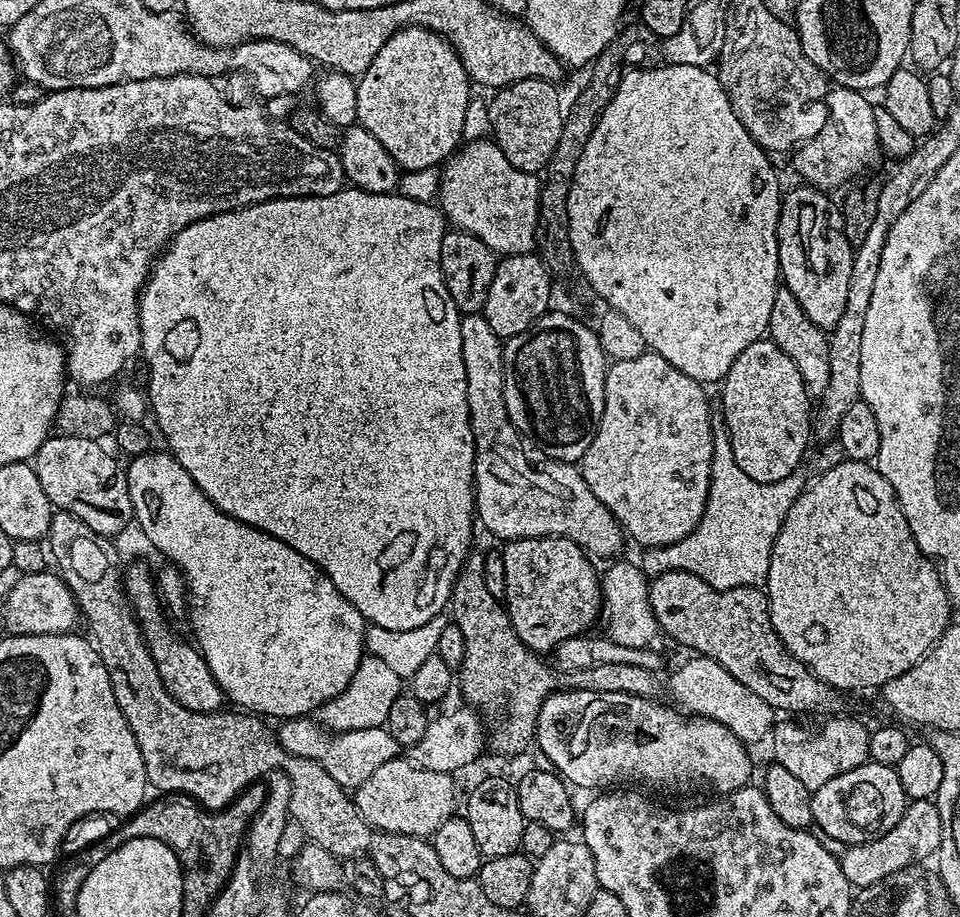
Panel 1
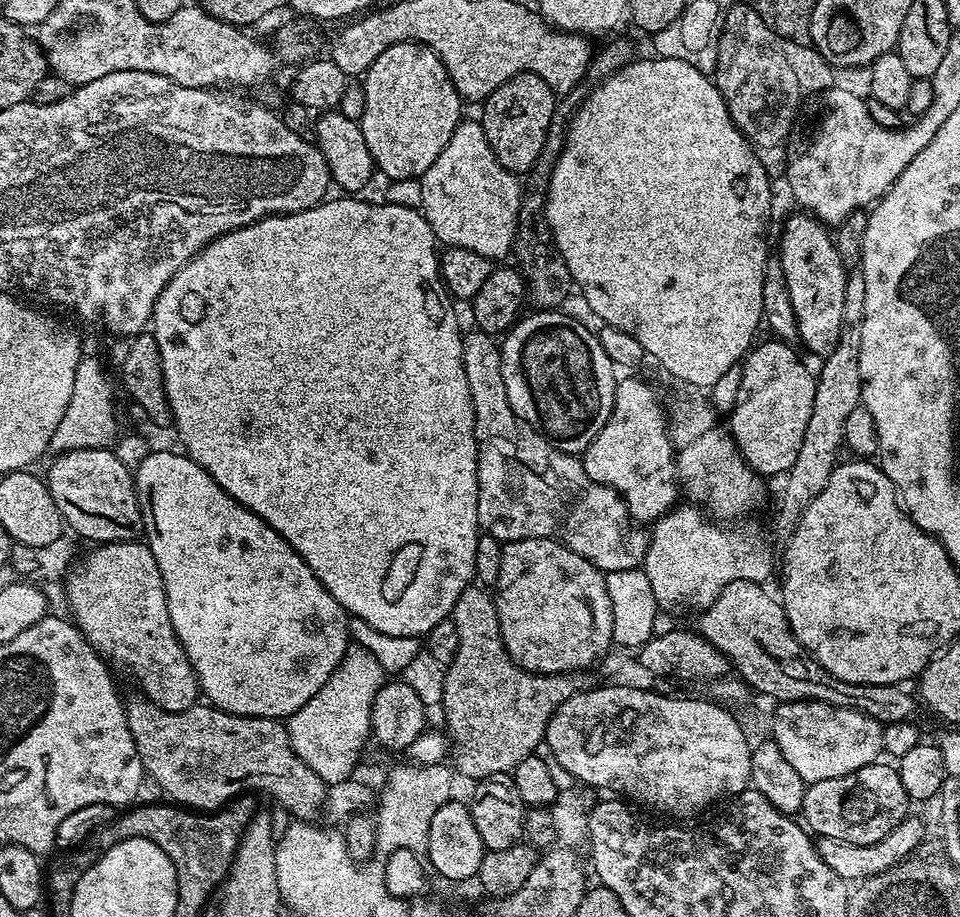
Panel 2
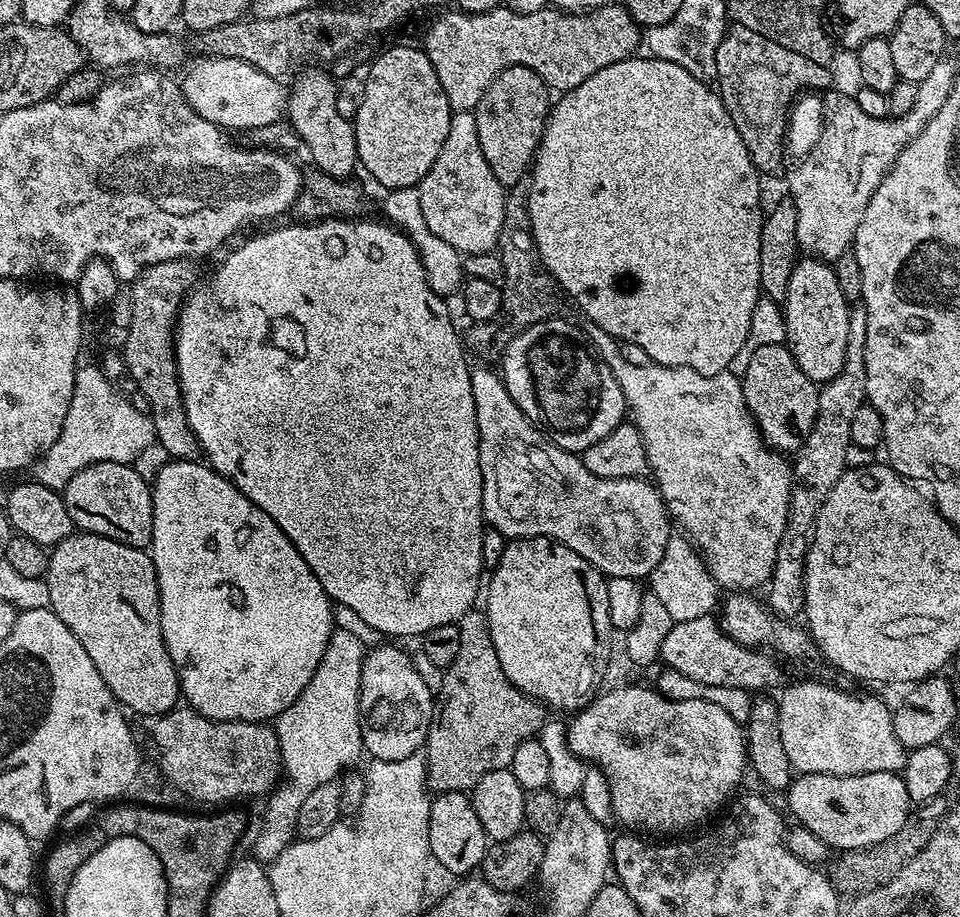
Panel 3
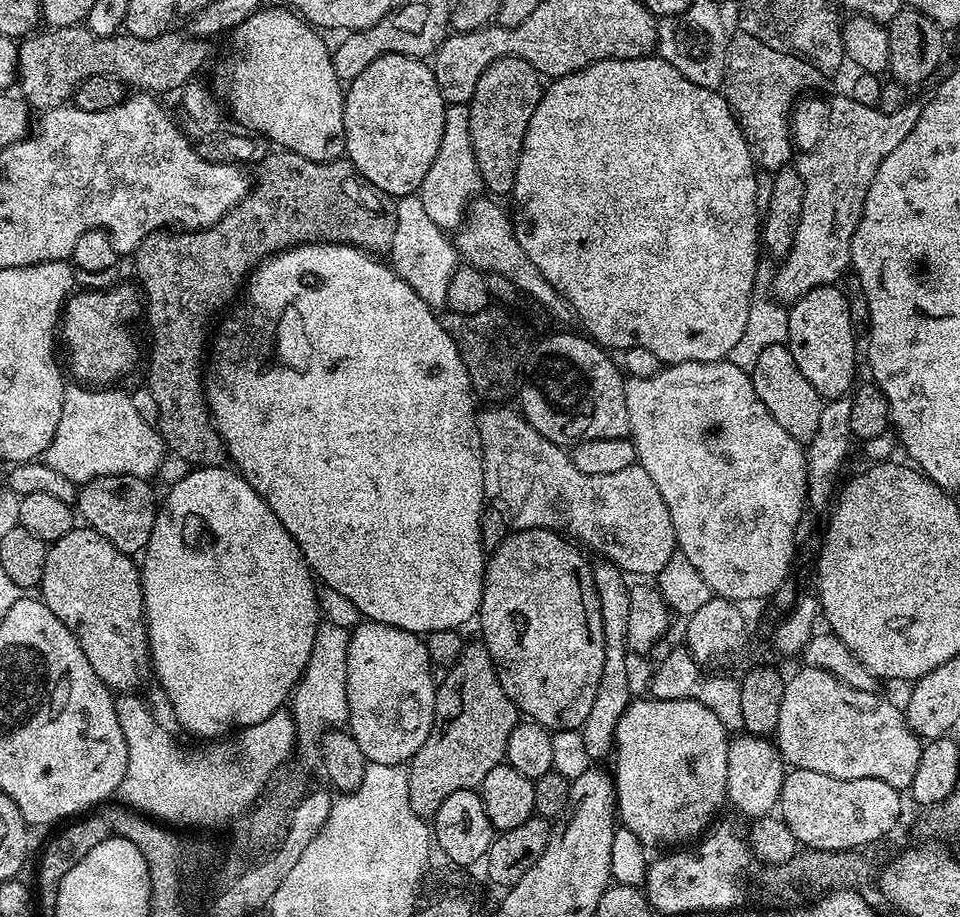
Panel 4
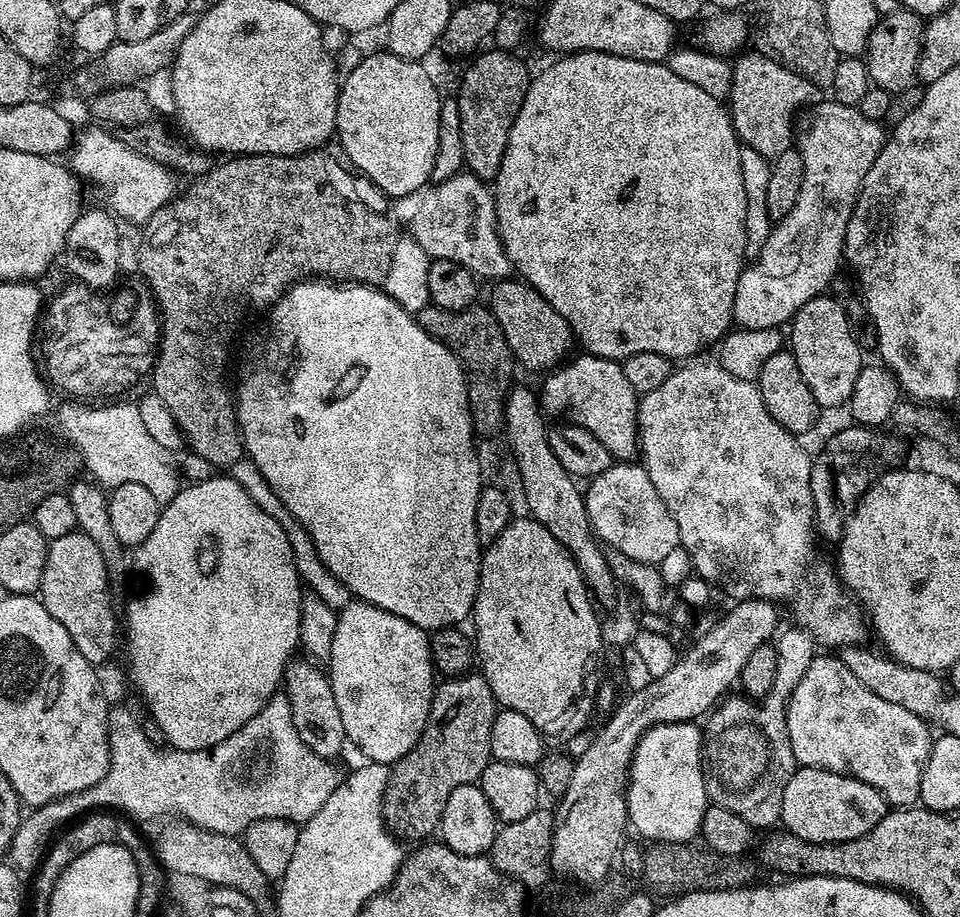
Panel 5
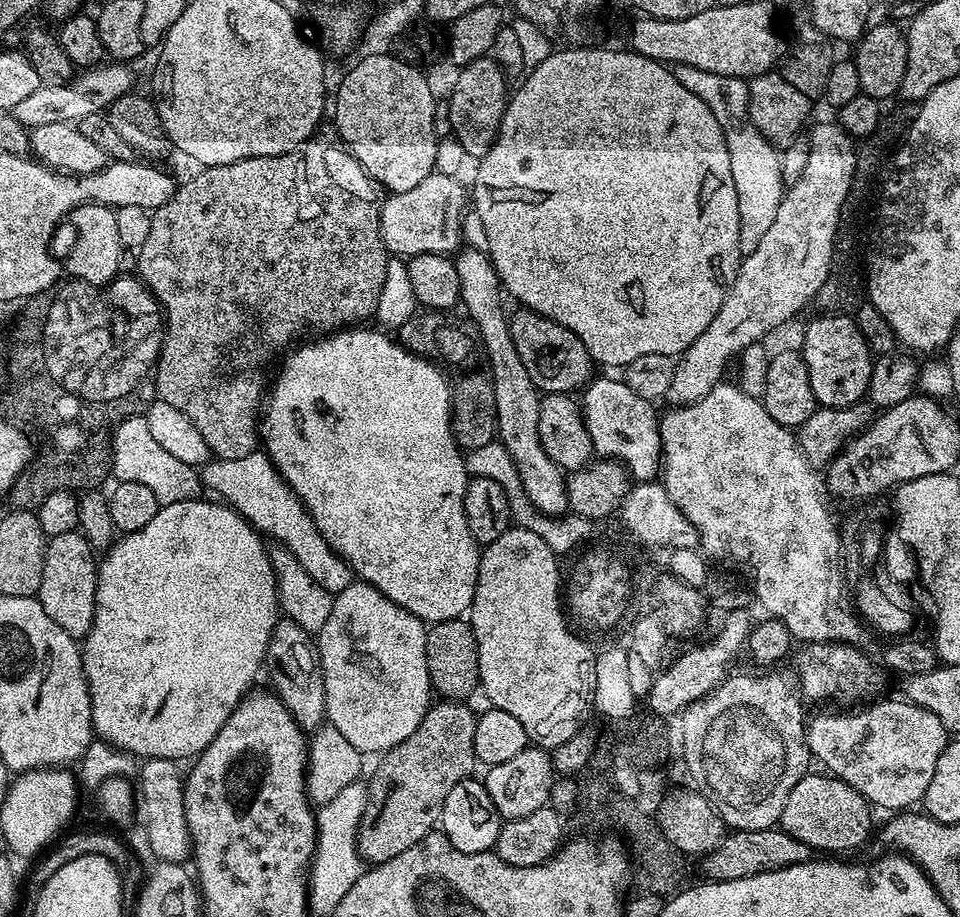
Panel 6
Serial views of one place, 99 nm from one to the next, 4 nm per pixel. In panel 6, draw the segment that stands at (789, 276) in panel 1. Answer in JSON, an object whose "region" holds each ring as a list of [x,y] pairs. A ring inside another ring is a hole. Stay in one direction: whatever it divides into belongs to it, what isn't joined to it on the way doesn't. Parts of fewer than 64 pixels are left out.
{"region":[[[820,314],[804,328],[802,355],[810,374],[810,390],[821,408],[846,408],[867,397],[873,353],[862,338],[855,319],[848,314]]]}

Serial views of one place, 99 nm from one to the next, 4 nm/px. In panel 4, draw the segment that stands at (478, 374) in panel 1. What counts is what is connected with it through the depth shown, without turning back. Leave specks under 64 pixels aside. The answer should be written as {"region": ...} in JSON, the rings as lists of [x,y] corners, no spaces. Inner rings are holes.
{"region":[[[508,406],[481,407],[476,425],[482,442],[484,498],[496,503],[493,505],[504,513],[509,529],[557,528],[567,533],[573,541],[581,545],[589,544],[597,552],[597,557],[616,564],[625,574],[634,574],[636,578],[656,578],[678,549],[674,522],[670,522],[670,510],[666,510],[666,502],[662,502],[662,494],[658,494],[658,486],[654,486],[650,474],[635,463],[615,474],[584,476],[561,445],[552,444],[545,436],[538,434],[538,430],[534,430],[534,426],[530,426],[519,411],[511,412],[504,407]]]}

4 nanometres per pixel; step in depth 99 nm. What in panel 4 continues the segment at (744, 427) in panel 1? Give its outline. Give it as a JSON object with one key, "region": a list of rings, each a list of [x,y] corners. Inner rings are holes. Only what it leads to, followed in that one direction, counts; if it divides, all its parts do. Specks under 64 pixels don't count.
{"region":[[[787,343],[768,346],[763,350],[750,375],[758,398],[762,398],[762,406],[774,414],[774,422],[778,422],[778,426],[782,426],[782,430],[786,430],[786,434],[793,436],[798,443],[807,446],[818,430],[818,418],[825,401],[818,390],[806,382],[802,370],[798,370],[798,362],[794,362],[794,354],[790,354]]]}

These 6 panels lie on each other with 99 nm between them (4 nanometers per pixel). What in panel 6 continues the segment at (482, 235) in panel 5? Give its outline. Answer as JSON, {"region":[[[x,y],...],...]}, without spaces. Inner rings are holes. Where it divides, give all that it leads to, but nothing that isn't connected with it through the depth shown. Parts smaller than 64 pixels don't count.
{"region":[[[434,170],[418,186],[391,193],[380,206],[380,240],[393,257],[452,254],[461,247],[460,223],[466,212],[466,188],[452,176]]]}

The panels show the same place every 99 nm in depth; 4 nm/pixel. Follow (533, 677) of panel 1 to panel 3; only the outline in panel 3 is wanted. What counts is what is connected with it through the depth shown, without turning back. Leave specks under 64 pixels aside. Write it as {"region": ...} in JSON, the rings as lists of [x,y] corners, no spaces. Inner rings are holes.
{"region":[[[483,611],[467,612],[458,622],[458,658],[449,668],[444,669],[442,688],[434,700],[432,725],[428,727],[426,759],[428,762],[428,787],[433,793],[468,792],[486,774],[503,768],[511,769],[514,750],[522,742],[533,739],[546,721],[546,709],[530,699],[506,674],[502,674],[502,662],[490,642],[490,626]]]}

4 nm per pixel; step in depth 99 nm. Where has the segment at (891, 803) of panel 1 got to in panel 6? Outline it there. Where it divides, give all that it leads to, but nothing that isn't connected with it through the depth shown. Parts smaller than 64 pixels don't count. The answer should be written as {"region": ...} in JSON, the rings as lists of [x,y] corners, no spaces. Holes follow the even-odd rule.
{"region":[[[820,775],[824,776],[803,776],[794,790],[790,790],[780,815],[779,827],[820,854],[844,854],[840,852],[862,847],[872,828],[873,809],[868,800],[837,776]]]}

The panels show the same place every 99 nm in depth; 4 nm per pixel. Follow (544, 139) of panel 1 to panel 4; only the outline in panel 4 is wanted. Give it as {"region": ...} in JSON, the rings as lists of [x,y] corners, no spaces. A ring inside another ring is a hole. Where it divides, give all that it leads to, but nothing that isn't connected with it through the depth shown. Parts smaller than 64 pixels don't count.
{"region":[[[517,56],[498,58],[478,78],[478,86],[474,86],[472,99],[468,101],[470,120],[470,141],[473,142],[474,159],[477,162],[478,174],[485,189],[496,198],[507,197],[511,193],[514,182],[518,178],[518,158],[522,154],[522,142],[526,138],[526,130],[530,126],[530,118],[534,118],[534,110],[538,110],[538,102],[542,91],[540,73]]]}

